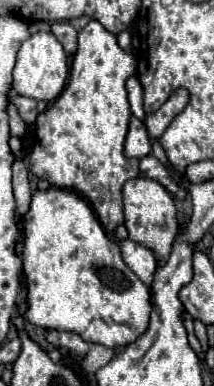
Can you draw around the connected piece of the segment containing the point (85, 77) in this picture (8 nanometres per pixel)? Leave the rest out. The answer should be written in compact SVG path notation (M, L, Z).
M89 20L89 24L79 32L79 50L73 56L71 64L71 76L61 92L61 96L49 104L49 108L37 116L37 144L31 152L33 158L29 158L29 168L37 178L45 178L57 188L69 188L71 192L77 192L89 206L95 210L97 218L101 220L103 228L107 232L113 232L119 224L123 224L123 184L127 180L133 180L139 176L139 160L137 158L125 158L123 144L125 134L131 118L129 100L125 82L129 76L135 74L135 58L125 52L117 44L117 36L103 28L101 22Z

